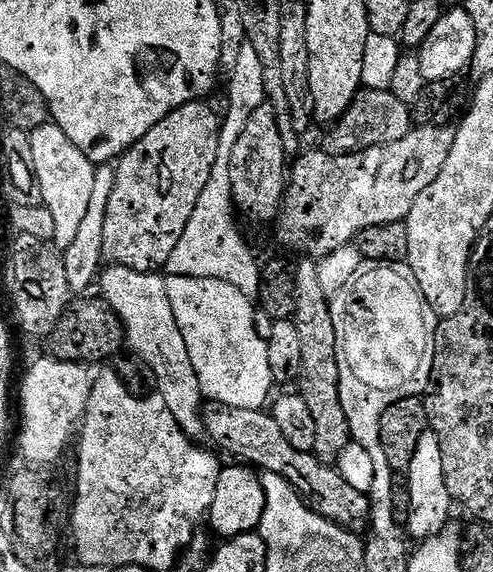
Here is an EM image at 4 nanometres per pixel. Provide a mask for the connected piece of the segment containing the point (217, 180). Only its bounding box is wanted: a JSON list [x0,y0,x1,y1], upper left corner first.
[163,47,267,300]

